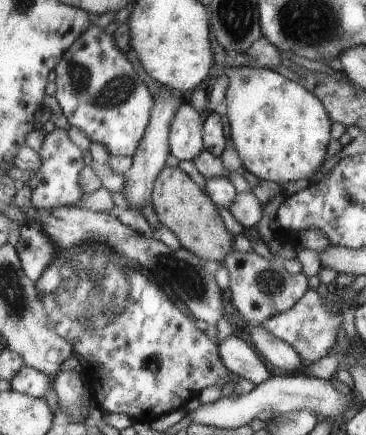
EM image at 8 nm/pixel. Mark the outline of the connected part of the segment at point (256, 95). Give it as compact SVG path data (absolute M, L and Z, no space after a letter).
M228 61L227 122L243 167L260 180L283 183L307 179L321 168L331 140L331 117L323 101L273 69Z

